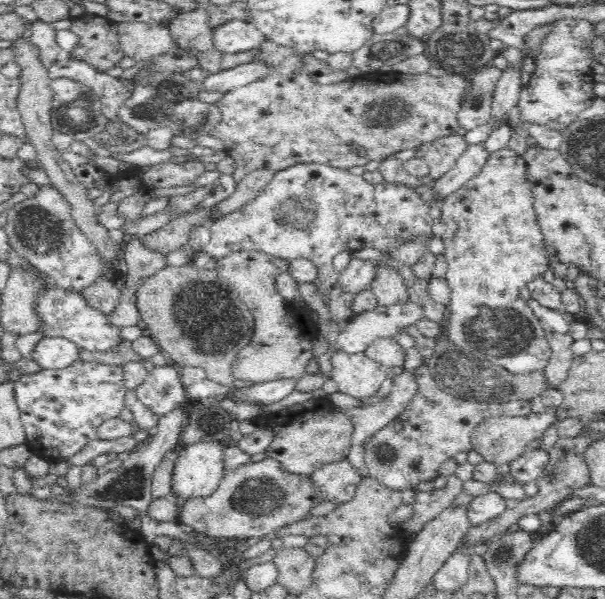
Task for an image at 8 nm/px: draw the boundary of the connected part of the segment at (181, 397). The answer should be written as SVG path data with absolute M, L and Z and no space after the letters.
M171 362L155 366L145 380L134 390L136 397L155 414L165 415L179 406L189 406L178 367Z

